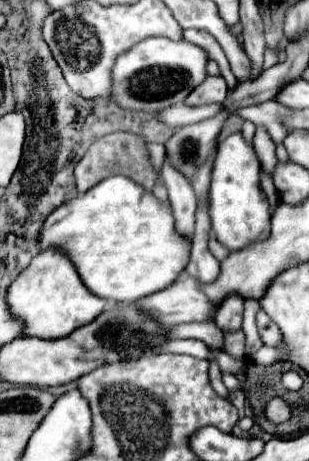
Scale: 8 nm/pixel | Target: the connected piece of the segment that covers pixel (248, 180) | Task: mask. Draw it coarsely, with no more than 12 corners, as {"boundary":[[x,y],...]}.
{"boundary":[[241,133],[217,147],[209,217],[229,251],[269,235],[259,161]]}

